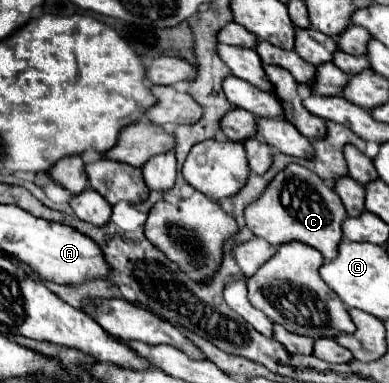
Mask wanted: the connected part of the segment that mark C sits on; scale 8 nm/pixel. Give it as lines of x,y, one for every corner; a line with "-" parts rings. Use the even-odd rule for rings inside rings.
289,164
283,172
279,172
263,196
245,208
247,226
255,236
265,238
273,246
293,240
303,242
317,248
325,260
333,260
337,256
339,240
343,240
341,224
345,218
347,212
335,190
329,188
315,172
299,164

